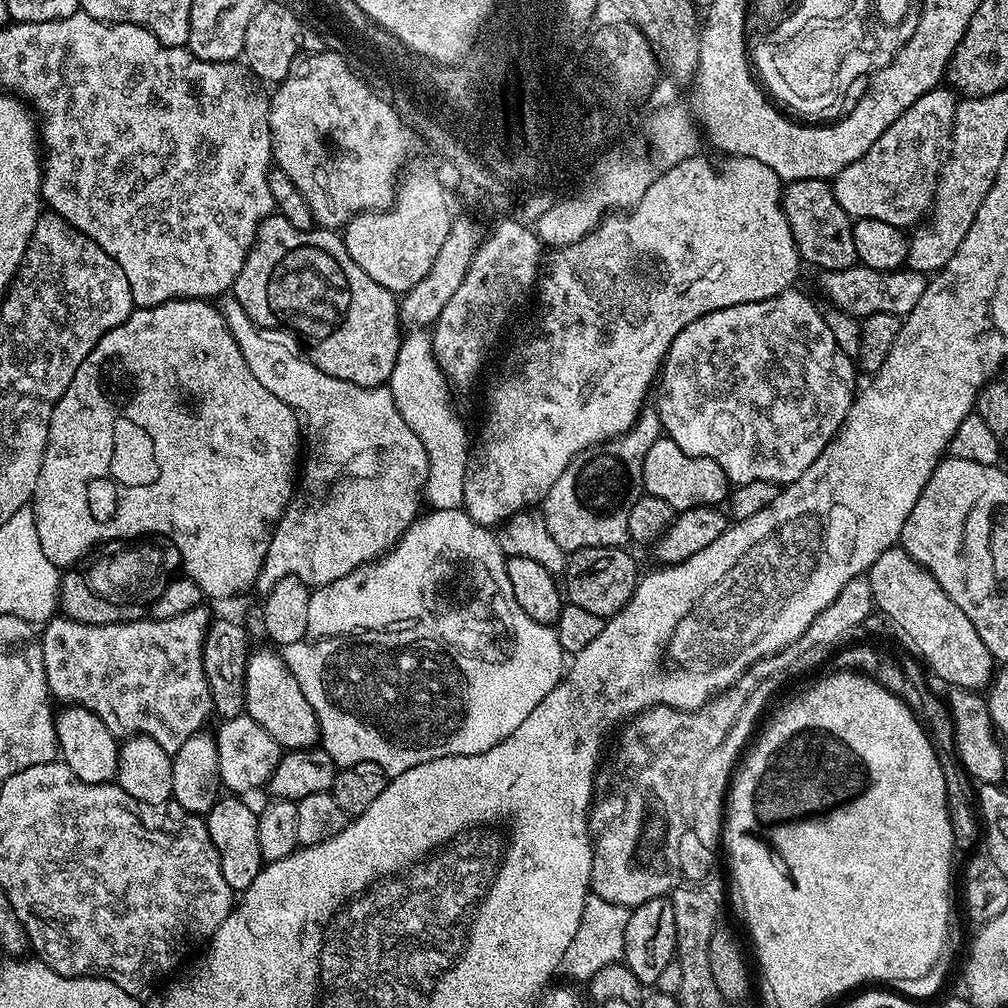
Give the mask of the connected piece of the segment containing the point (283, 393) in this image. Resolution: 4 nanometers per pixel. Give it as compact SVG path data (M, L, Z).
M231 294L225 295L218 307L224 315L224 325L230 330L234 342L238 342L238 350L242 350L242 358L246 358L246 366L250 366L250 374L254 374L274 398L282 398L282 402L296 412L306 445L302 475L291 502L272 531L272 541L256 579L255 591L267 594L287 576L298 578L307 586L338 582L338 578L346 578L346 574L355 568L379 560L416 521L422 508L424 483L428 480L426 446L422 446L418 434L406 426L406 418L402 418L391 388L354 386L354 382L339 380L318 370L318 366L304 355L300 341L292 333L283 328L264 328L254 322Z

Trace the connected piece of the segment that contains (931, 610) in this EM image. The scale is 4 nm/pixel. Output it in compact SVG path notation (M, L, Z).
M897 546L882 553L866 575L870 582L873 605L916 647L917 654L928 663L929 673L932 671L938 679L945 680L945 685L953 688L984 690L991 685L994 679L994 661L990 650L986 650L986 642L978 638L974 622L962 614L962 606L950 598L948 588L932 577L931 571L921 561L915 560L910 553Z

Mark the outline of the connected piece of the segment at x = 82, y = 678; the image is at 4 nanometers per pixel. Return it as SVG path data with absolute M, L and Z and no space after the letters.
M207 607L186 610L174 618L153 620L145 618L129 624L94 626L74 622L60 614L43 625L40 645L49 693L68 706L88 708L117 738L149 736L169 754L176 753L192 735L199 733L208 715L213 715L212 695L202 666L204 639L208 633L210 615Z

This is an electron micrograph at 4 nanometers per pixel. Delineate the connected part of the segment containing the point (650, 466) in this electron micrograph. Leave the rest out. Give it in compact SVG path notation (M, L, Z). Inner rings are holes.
M667 438L658 439L654 446L650 446L642 466L642 478L647 495L662 498L662 502L670 502L670 506L677 510L719 505L730 492L729 478L718 462L686 454Z

